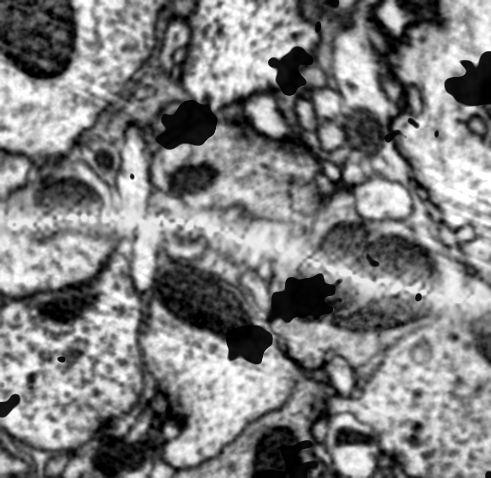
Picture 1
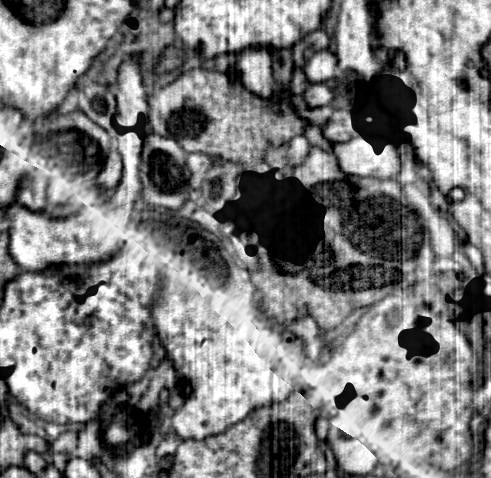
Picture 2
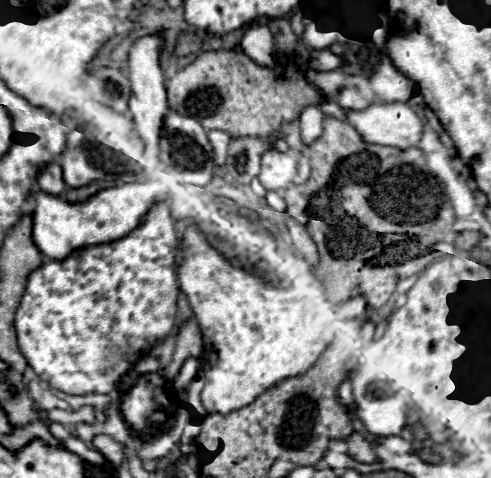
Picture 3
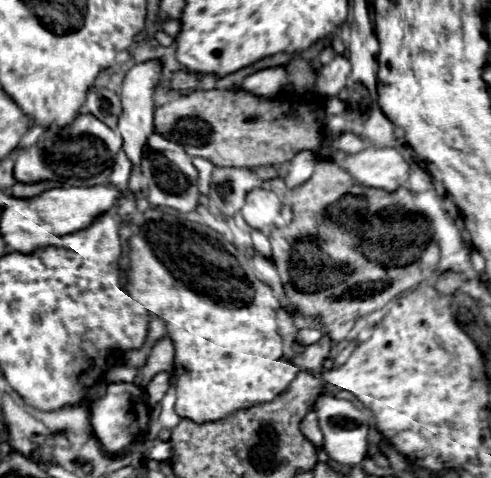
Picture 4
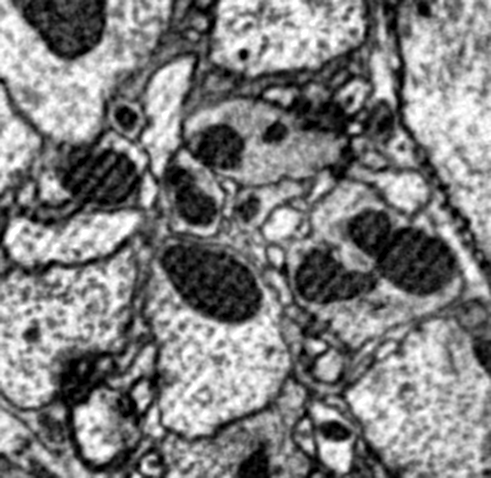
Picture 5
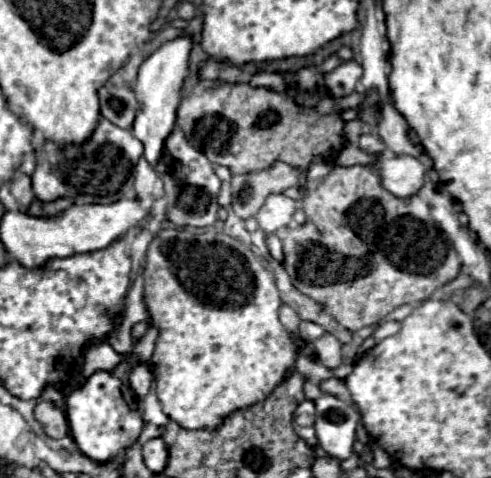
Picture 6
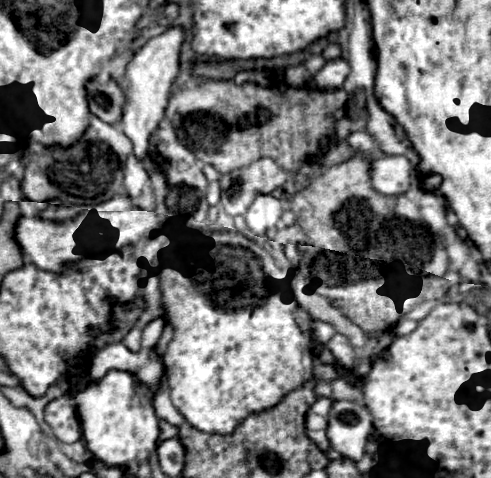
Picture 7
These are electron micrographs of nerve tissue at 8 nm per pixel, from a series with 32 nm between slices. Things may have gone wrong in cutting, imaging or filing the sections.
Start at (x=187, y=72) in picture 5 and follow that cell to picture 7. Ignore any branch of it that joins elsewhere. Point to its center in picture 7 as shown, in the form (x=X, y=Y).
(x=149, y=79)

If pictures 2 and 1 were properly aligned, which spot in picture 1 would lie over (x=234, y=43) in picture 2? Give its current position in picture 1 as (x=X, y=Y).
(x=239, y=89)

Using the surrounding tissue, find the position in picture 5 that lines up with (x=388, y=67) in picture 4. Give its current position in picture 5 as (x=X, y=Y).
(x=414, y=84)

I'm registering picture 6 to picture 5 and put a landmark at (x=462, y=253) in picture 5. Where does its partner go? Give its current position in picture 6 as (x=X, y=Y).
(x=457, y=235)

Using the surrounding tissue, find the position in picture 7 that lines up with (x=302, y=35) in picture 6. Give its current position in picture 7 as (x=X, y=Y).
(x=289, y=33)

